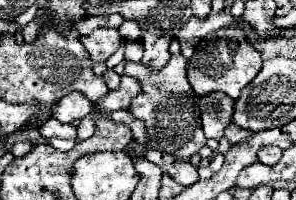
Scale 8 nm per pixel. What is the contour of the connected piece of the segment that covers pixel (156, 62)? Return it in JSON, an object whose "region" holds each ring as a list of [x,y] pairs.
{"region":[[[146,32],[142,36],[142,44],[144,44],[144,56],[140,60],[140,64],[152,68],[152,70],[160,70],[164,68],[164,64],[170,60],[170,52],[168,46],[174,38],[172,36],[154,36],[150,32]]]}

